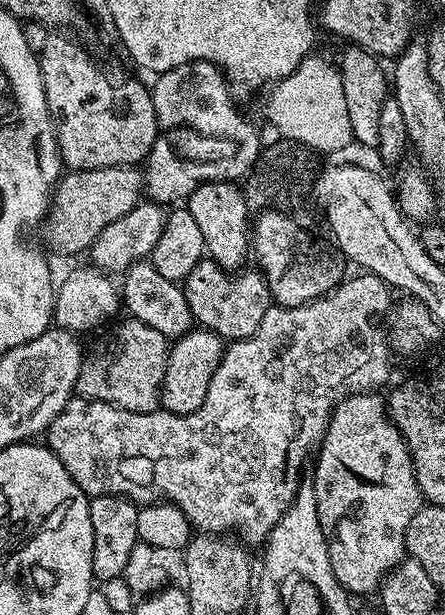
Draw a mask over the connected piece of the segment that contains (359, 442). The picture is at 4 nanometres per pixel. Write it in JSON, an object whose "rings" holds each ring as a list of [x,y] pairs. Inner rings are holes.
{"rings":[[[376,392],[355,393],[349,398],[341,397],[332,407],[324,440],[314,458],[316,475],[310,478],[314,496],[318,500],[318,520],[330,552],[330,568],[334,576],[338,576],[338,584],[342,584],[342,588],[352,596],[368,594],[371,590],[373,593],[388,572],[404,561],[404,533],[422,505],[408,446],[388,416],[385,399],[379,398],[381,395]]]}

